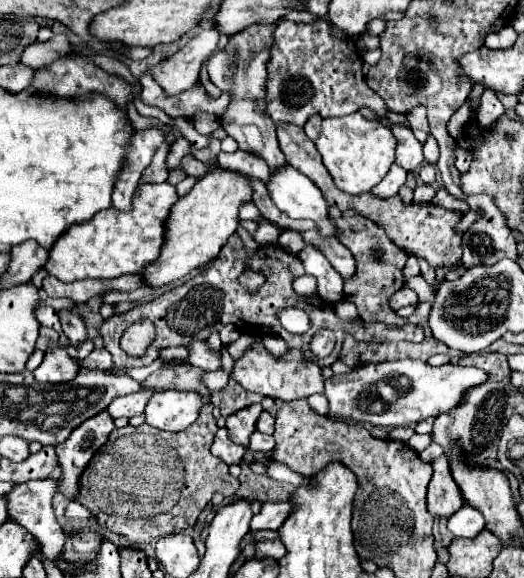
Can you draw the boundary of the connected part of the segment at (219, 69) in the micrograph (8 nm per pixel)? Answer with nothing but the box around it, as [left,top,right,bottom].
[206,23,286,169]

